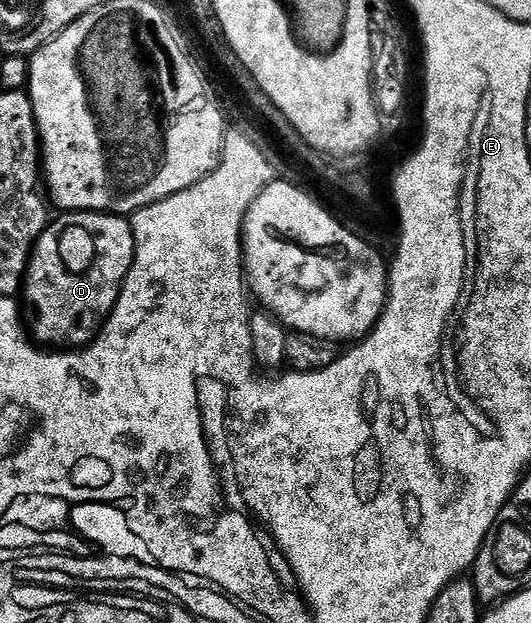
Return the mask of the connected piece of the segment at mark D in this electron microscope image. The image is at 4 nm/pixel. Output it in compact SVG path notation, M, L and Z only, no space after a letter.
M76 211L66 212L61 218L50 220L49 226L42 231L37 238L36 245L29 258L28 268L23 278L23 294L25 293L25 307L23 303L23 317L27 322L28 332L34 342L45 347L84 347L97 336L106 317L115 307L118 295L121 294L121 284L125 281L129 269L133 265L133 226L124 216L117 216L113 213L78 213Z

